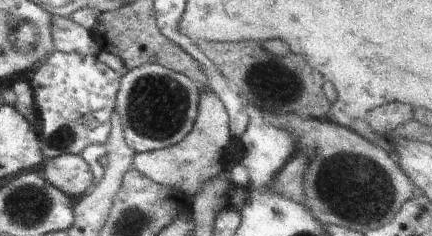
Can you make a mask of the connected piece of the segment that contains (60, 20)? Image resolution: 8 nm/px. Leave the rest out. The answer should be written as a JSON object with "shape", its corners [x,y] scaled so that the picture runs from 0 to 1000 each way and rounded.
{"shape":[[[153,68],[125,72],[120,131],[127,216],[178,216],[220,237],[234,220],[213,140]]]}

